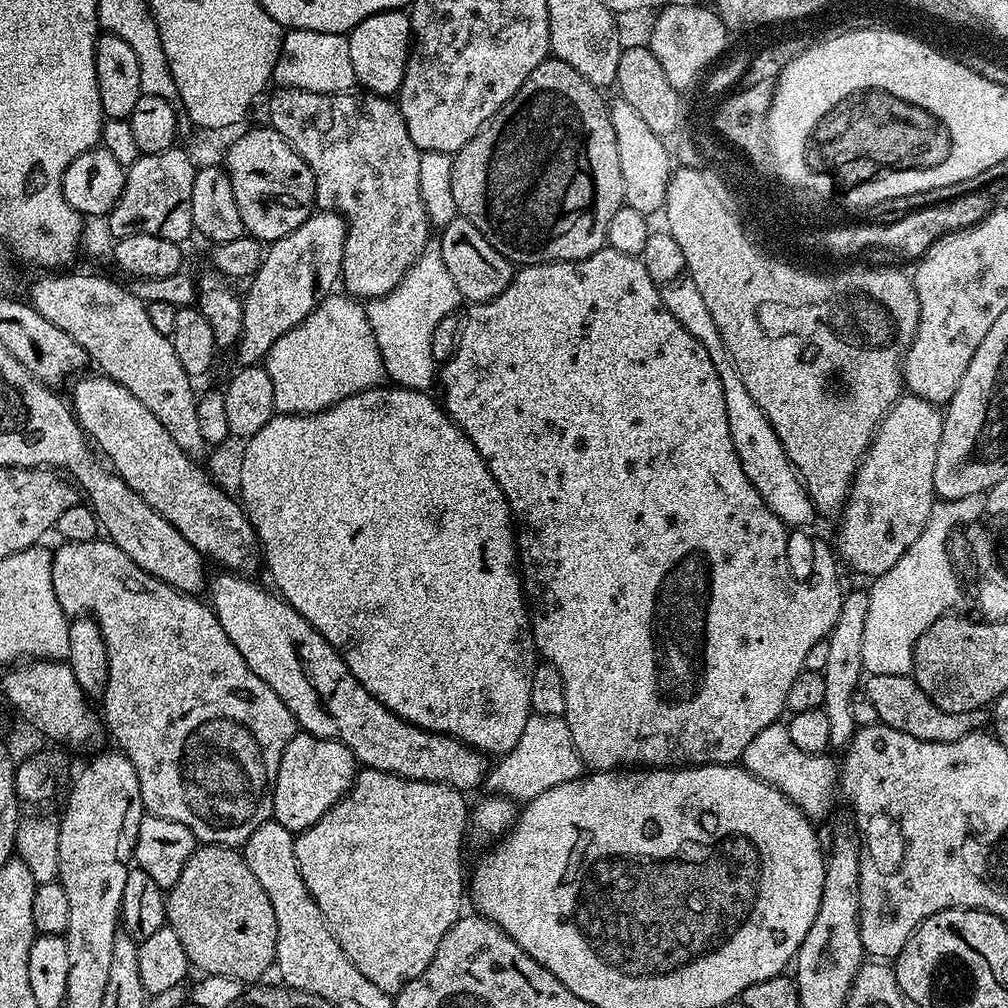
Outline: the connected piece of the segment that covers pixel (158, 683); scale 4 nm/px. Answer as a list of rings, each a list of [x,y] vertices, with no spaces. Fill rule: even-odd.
[[[97,538],[90,542],[78,542],[77,544],[61,543],[52,553],[52,581],[54,582],[54,594],[58,598],[58,606],[69,618],[79,618],[89,615],[96,621],[96,625],[102,630],[102,638],[106,642],[106,658],[108,659],[108,681],[104,687],[102,697],[102,719],[107,735],[117,740],[119,751],[131,760],[134,770],[138,774],[138,786],[142,794],[145,813],[153,816],[161,816],[167,820],[178,822],[186,826],[197,838],[200,844],[225,844],[228,848],[242,846],[268,820],[272,819],[272,787],[278,774],[278,766],[282,758],[282,750],[290,742],[290,738],[298,731],[296,720],[290,714],[290,710],[246,666],[246,658],[238,654],[238,646],[226,638],[226,630],[222,630],[222,622],[218,622],[211,603],[200,601],[196,594],[180,592],[170,587],[166,582],[154,578],[143,572],[138,565],[131,560],[118,546],[107,538]]]

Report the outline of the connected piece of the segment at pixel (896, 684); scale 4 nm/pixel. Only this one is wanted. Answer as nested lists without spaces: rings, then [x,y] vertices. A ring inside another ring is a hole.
[[[878,674],[877,676],[868,676],[862,684],[862,695],[870,698],[879,723],[890,726],[894,730],[902,730],[906,734],[926,742],[954,742],[958,738],[983,729],[986,724],[985,713],[980,710],[974,712],[942,710],[916,685],[916,681],[911,675]]]

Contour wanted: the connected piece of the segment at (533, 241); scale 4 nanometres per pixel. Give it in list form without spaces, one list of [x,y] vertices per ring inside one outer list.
[[[549,58],[543,60],[538,67],[522,82],[522,86],[499,110],[488,120],[466,146],[462,146],[459,152],[452,156],[452,173],[450,174],[451,193],[454,196],[454,206],[457,213],[463,219],[469,220],[476,229],[513,265],[526,264],[552,264],[556,260],[581,260],[590,254],[600,251],[605,247],[608,238],[610,218],[618,214],[618,210],[625,207],[624,203],[624,179],[622,178],[622,162],[618,162],[618,138],[612,125],[612,114],[609,101],[603,100],[601,89],[596,88],[574,66],[566,66],[566,62]]]

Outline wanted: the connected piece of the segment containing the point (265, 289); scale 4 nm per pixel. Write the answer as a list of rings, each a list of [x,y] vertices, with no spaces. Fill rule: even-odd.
[[[313,211],[290,234],[271,241],[267,245],[264,261],[250,277],[252,284],[248,293],[243,293],[243,330],[234,345],[236,364],[256,366],[268,355],[270,346],[286,332],[308,317],[321,300],[337,287],[341,279],[342,258],[348,225],[337,212]]]

